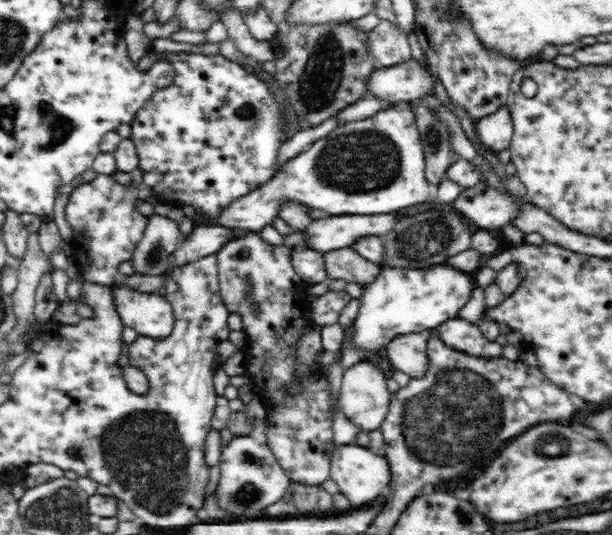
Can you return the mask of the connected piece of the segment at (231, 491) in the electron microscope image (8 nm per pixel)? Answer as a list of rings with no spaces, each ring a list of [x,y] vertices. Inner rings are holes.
[[[233,436],[222,448],[218,466],[220,479],[216,502],[222,510],[232,513],[232,517],[260,519],[262,515],[256,513],[284,497],[292,482],[284,468],[276,461],[269,446],[266,443],[258,443],[250,436]]]

